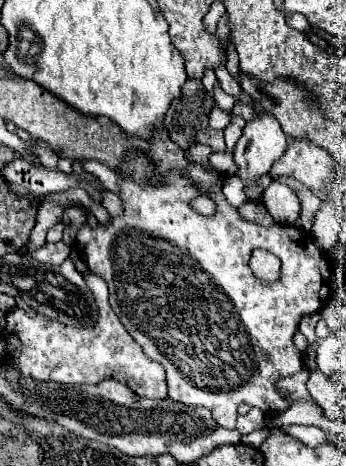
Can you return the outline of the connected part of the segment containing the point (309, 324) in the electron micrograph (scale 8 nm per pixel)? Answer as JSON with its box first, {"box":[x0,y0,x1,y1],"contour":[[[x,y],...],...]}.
{"box":[300,316,318,346],"contour":[[[306,316],[306,318],[302,318],[302,322],[300,322],[300,332],[304,332],[304,336],[306,336],[306,340],[308,340],[310,346],[312,346],[314,340],[316,340],[316,332],[314,332],[316,322],[318,322],[318,316]]]}

